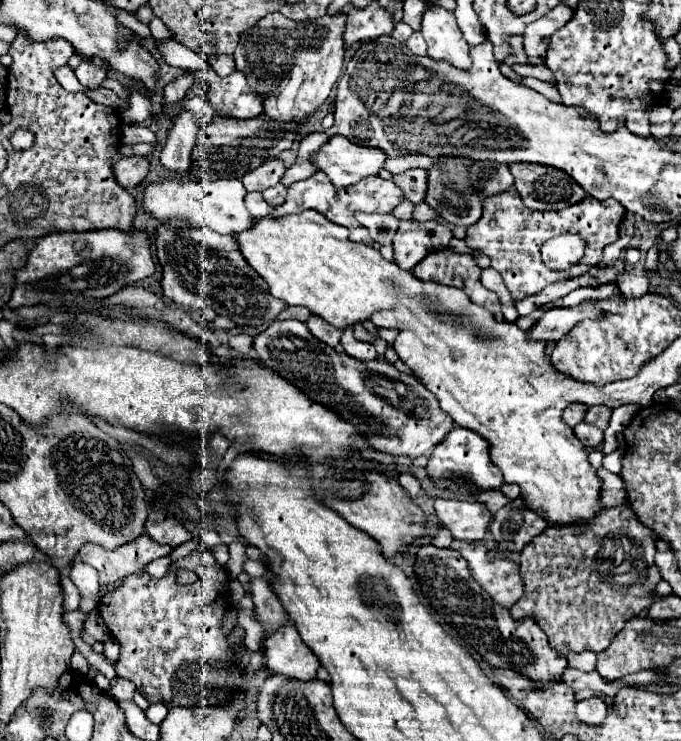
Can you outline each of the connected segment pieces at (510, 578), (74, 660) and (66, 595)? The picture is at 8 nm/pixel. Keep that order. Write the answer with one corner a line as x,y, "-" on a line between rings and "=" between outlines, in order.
454,541
452,547
468,561
472,577
482,585
482,589
502,607
512,607
522,597
522,577
520,567
510,559
490,559
482,543
=
76,651
73,653
71,657
71,669
72,671
83,675
88,673
89,664
81,653
=
60,573
60,585
62,585
62,599
64,599
64,611
74,611
80,605
80,593
72,579
68,575

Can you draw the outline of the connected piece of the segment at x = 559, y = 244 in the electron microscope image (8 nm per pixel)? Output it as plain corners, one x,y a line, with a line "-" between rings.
558,235
552,237
544,247
542,247
542,259
548,267
552,269
568,269
578,263
582,257
584,241
576,235

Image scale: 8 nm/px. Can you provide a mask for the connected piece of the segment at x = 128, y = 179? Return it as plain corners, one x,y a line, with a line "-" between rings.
122,157
120,161
114,161
112,171
116,177
116,183
128,191
140,185
140,181
148,175
148,159
146,157

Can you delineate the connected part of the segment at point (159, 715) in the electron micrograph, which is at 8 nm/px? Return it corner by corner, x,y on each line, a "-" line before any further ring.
156,703
156,705
150,705
144,713
146,713
146,719
148,719
150,723
156,723
156,725
158,725
158,723
166,717
168,709
166,709
164,703

